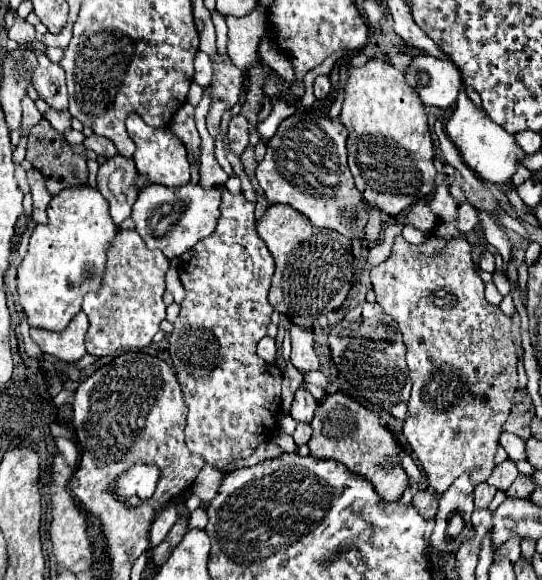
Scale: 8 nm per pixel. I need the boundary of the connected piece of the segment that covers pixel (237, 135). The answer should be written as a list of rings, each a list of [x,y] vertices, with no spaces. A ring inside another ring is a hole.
[[[234,115],[232,121],[230,121],[230,127],[228,127],[228,137],[230,137],[230,145],[232,145],[232,151],[236,155],[240,155],[246,145],[248,145],[248,139],[250,139],[250,131],[248,131],[248,119],[244,115]]]

